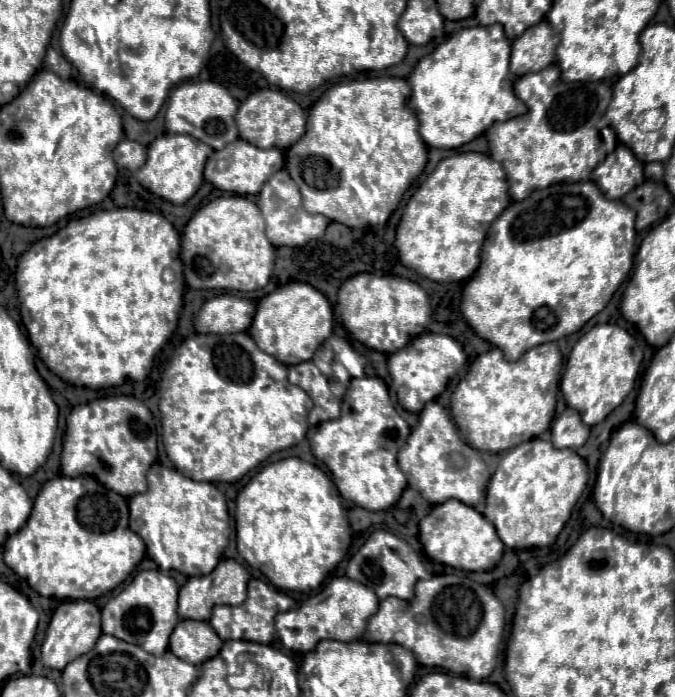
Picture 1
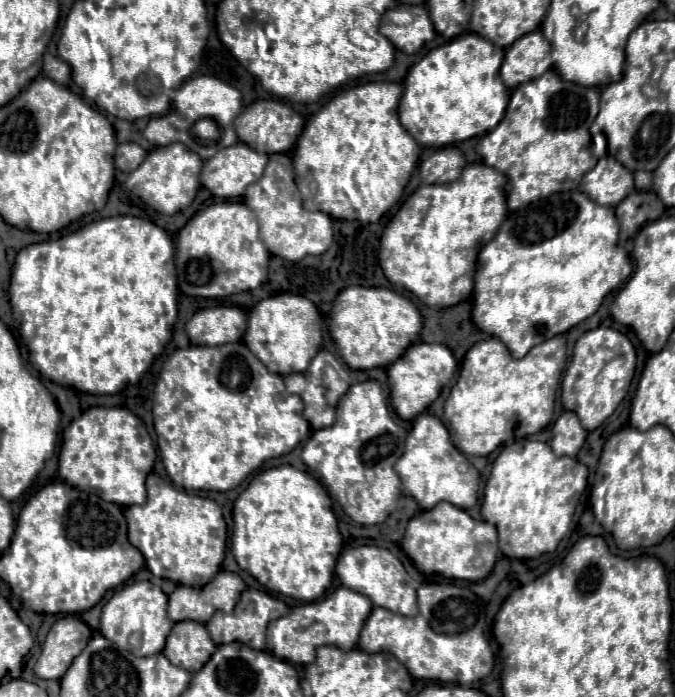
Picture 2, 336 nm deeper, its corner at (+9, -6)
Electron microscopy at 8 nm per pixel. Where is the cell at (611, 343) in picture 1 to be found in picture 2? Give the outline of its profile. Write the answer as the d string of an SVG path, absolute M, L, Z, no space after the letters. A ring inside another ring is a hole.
M610 327L586 331L574 345L572 361L562 379L562 405L580 417L584 429L594 431L602 425L624 399L634 377L636 351L626 335Z

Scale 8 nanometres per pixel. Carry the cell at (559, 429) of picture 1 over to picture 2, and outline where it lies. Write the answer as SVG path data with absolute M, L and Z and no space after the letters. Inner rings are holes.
M564 411L552 427L552 451L556 455L576 457L586 435L588 431L580 425L580 419L572 411Z

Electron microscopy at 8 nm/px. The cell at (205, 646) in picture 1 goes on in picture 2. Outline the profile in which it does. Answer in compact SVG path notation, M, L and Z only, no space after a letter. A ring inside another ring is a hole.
M194 621L174 623L164 647L164 655L170 659L170 663L190 673L200 671L214 651L216 645L210 639L206 627Z

